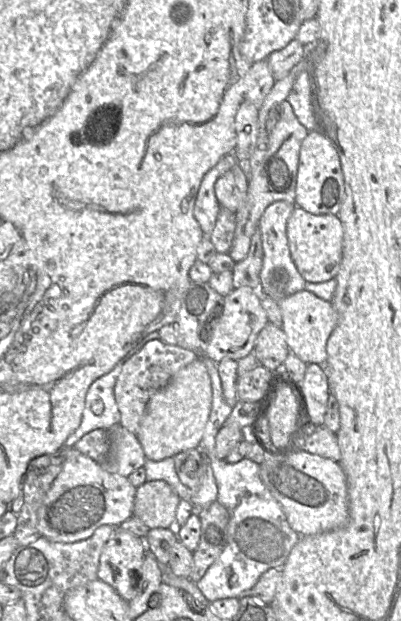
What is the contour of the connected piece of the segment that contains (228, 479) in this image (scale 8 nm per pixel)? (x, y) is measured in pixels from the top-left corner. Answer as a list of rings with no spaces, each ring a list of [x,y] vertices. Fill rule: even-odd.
[[[199,356],[206,365],[212,386],[212,406],[198,449],[211,460],[214,477],[218,487],[217,501],[229,512],[227,544],[219,558],[208,568],[204,576],[196,582],[209,603],[219,599],[238,598],[239,594],[251,589],[261,575],[271,568],[284,566],[292,548],[301,536],[294,531],[279,502],[264,485],[260,476],[260,464],[244,458],[236,463],[228,463],[215,455],[215,438],[233,407],[224,399],[217,363]]]

